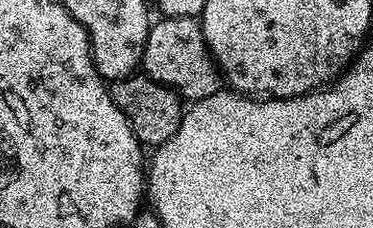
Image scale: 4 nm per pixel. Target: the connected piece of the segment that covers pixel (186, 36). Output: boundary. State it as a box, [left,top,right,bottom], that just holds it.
[142,18,222,102]

